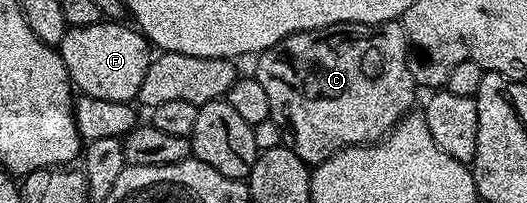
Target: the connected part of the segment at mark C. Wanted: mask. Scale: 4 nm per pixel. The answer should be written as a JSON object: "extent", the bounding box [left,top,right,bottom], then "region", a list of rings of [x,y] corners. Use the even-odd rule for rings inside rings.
{"extent":[257,24,417,168],"region":[[[355,24],[330,32],[294,34],[258,55],[257,77],[269,96],[270,119],[283,130],[289,149],[314,168],[345,148],[375,144],[386,138],[414,107],[417,78],[413,66],[411,70],[407,63],[407,50],[409,39],[402,25],[376,28]]]}

